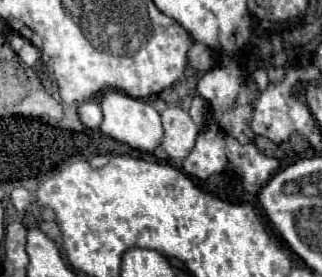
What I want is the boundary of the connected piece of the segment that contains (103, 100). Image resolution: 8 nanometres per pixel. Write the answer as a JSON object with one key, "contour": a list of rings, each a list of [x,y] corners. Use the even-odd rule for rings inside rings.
{"contour":[[[104,91],[100,95],[100,107],[102,107],[102,113],[104,113],[104,121],[100,125],[100,129],[110,135],[112,139],[120,141],[120,143],[126,143],[134,149],[140,149],[140,151],[146,151],[146,153],[152,153],[162,137],[164,137],[164,129],[162,129],[162,121],[160,121],[160,113],[146,101],[142,99],[134,99],[134,97],[128,97],[126,93],[122,91]]]}

